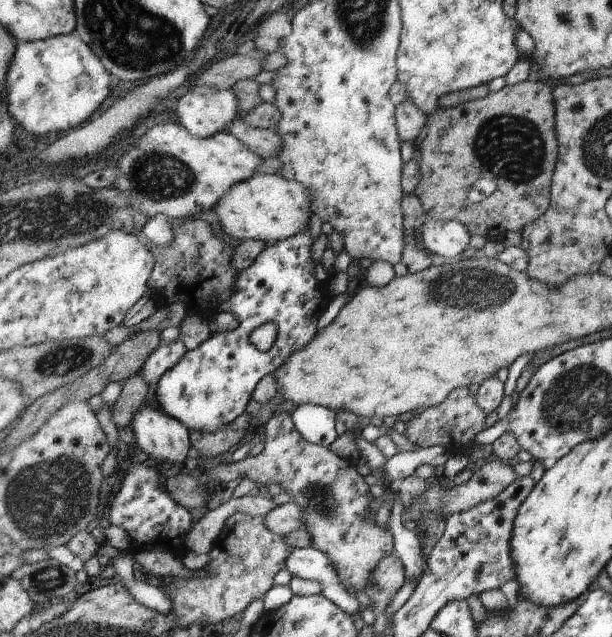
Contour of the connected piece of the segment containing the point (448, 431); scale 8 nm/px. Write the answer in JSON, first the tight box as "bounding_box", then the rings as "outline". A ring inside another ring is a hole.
{"bounding_box":[404,387,486,455],"outline":[[[458,387],[440,405],[428,407],[425,412],[409,420],[404,435],[420,449],[440,445],[450,454],[463,452],[466,444],[466,454],[471,455],[473,438],[486,428],[486,416],[485,411],[477,405],[476,398],[468,394],[468,387]]]}

